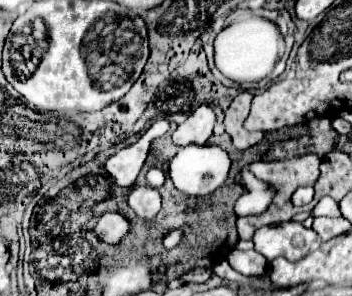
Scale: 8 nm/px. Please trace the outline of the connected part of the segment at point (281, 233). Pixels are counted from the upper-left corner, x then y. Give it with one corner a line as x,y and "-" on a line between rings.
283,222
279,226
259,228
253,236
255,250
263,254
269,262
277,256
285,256
287,260
301,260
311,252
311,244
317,234
307,230
299,222

